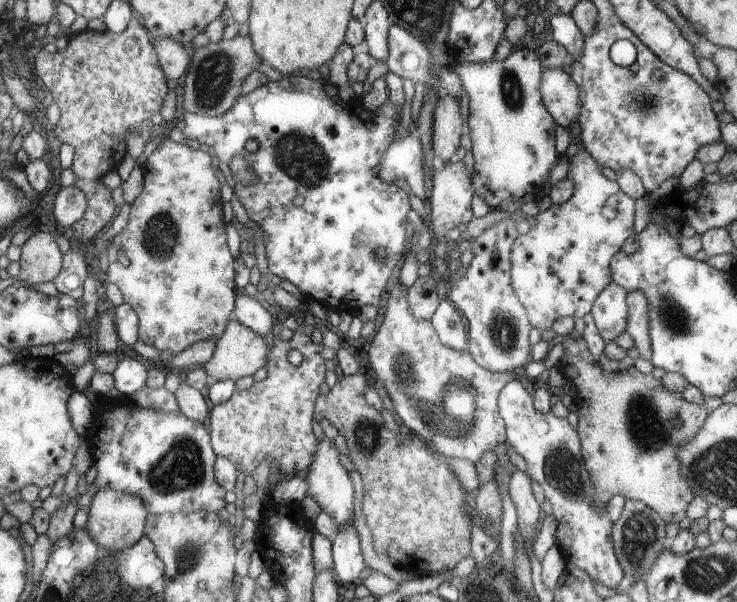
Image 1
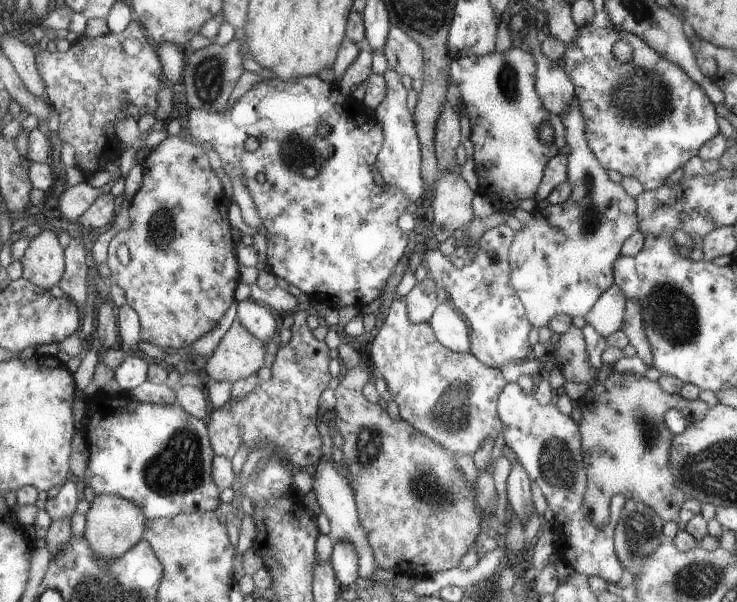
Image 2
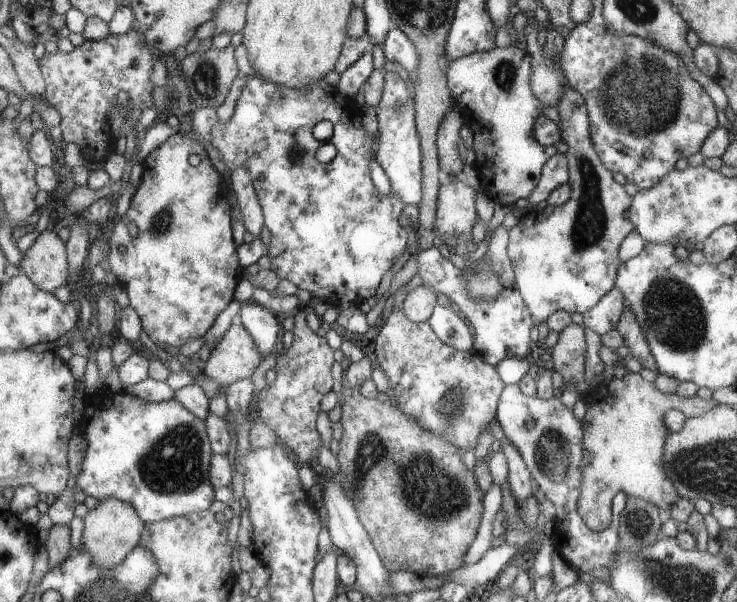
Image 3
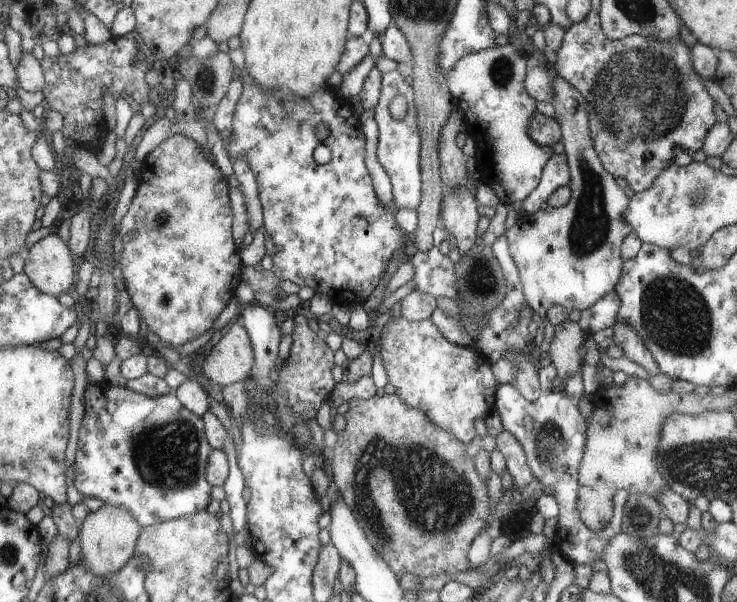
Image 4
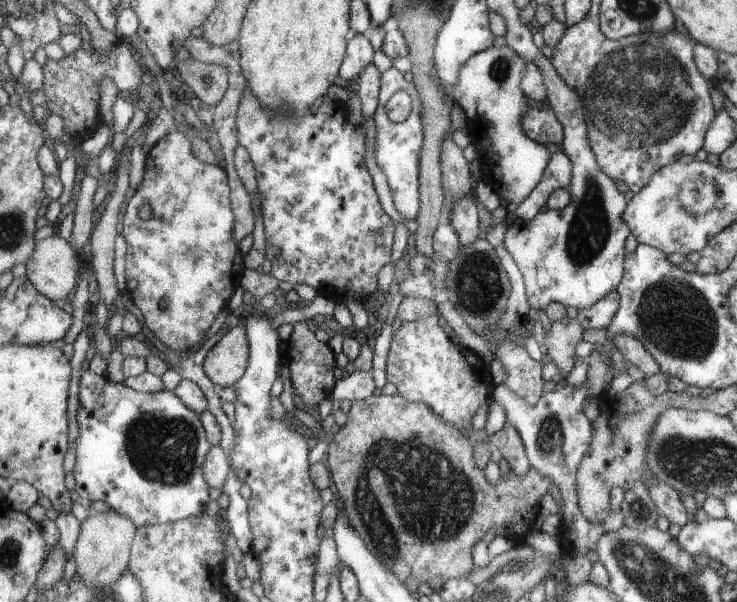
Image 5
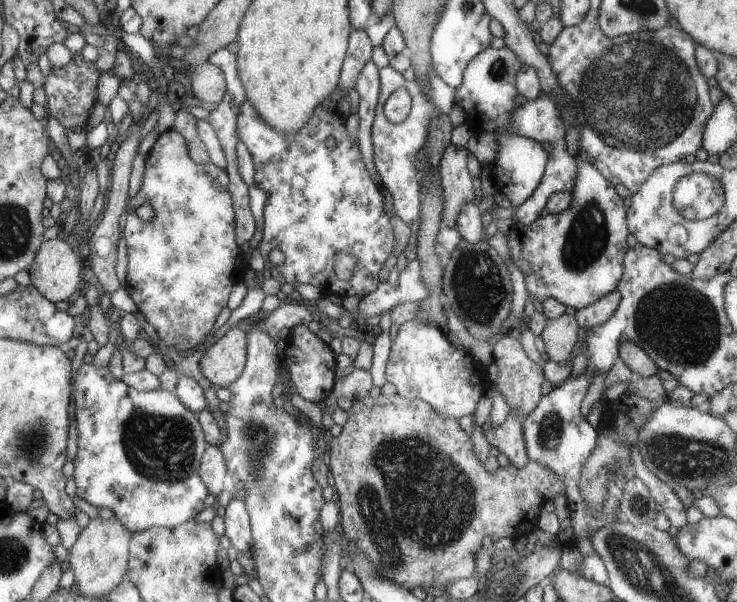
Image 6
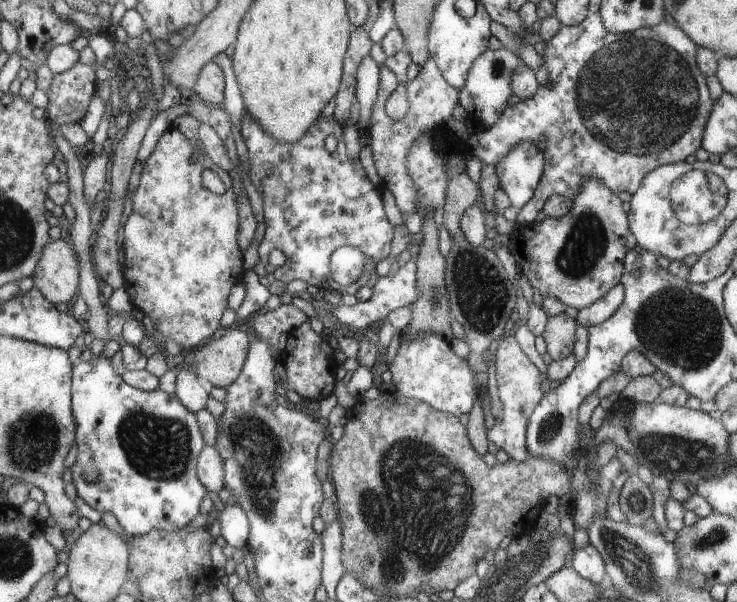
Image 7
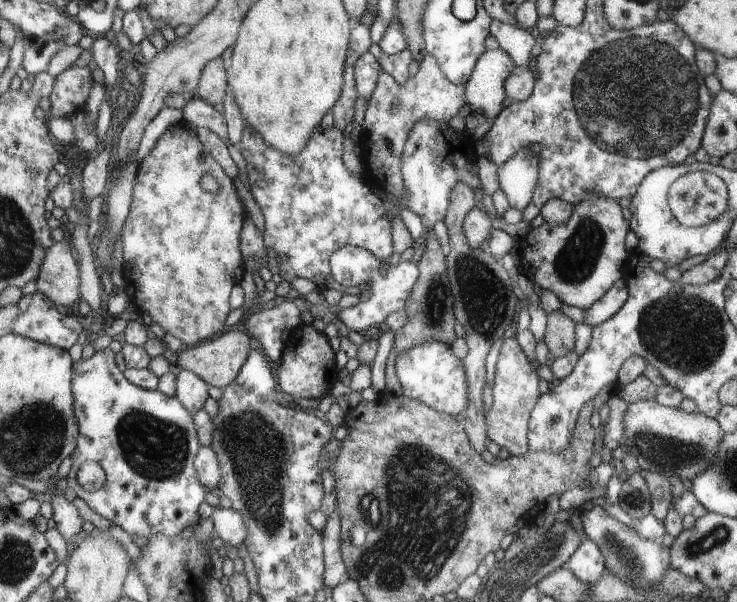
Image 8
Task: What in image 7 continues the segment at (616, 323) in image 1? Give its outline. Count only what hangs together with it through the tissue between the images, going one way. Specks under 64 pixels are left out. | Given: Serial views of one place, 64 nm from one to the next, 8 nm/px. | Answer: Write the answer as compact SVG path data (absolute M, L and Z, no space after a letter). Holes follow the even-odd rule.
M615 284L615 287L611 288L611 291L607 292L602 299L595 300L595 303L579 310L574 320L585 327L603 323L618 311L618 308L622 305L623 298L623 284Z

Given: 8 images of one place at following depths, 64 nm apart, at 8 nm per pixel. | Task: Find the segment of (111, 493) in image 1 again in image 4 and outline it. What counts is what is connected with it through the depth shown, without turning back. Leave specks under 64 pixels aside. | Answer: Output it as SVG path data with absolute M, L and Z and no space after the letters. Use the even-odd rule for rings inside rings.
M103 502L99 509L89 511L81 522L78 535L79 561L83 561L88 571L96 575L115 574L132 557L140 528L140 524L128 508Z

